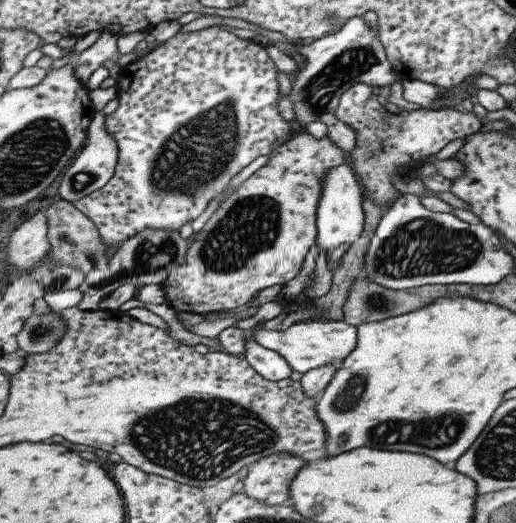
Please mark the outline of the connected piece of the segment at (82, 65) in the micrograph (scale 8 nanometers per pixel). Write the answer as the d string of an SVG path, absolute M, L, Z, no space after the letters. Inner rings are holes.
M101 32L91 47L87 47L77 55L73 62L73 73L79 83L86 87L90 73L97 67L103 66L105 60L111 60L113 63L118 63L119 66L124 66L143 57L139 53L119 55L115 45L116 38L116 34Z

